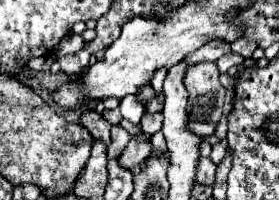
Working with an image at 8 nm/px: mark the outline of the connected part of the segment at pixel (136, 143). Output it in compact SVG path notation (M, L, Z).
M132 138L120 156L120 164L132 168L134 164L142 164L150 156L150 144L146 140Z

